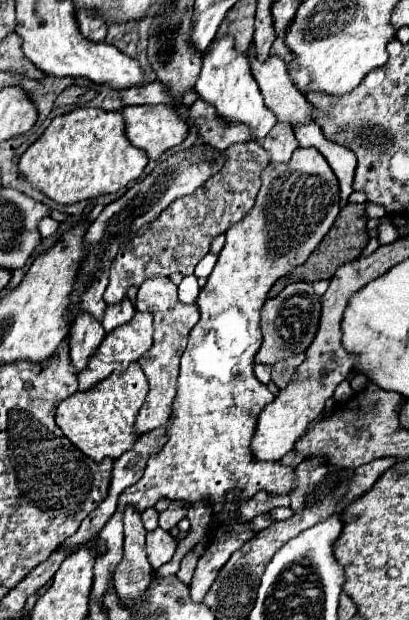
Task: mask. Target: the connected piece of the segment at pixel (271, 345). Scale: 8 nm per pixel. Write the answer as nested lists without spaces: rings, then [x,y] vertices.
[[[291,282],[275,298],[267,300],[261,310],[263,344],[255,356],[257,364],[275,364],[291,354],[305,352],[315,338],[321,314],[321,300],[315,296],[313,286],[307,282]]]

